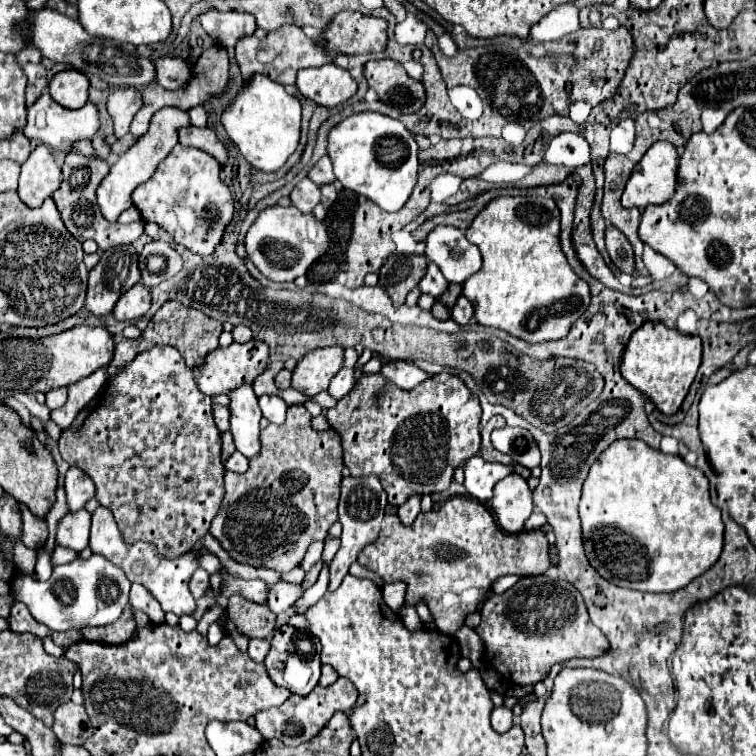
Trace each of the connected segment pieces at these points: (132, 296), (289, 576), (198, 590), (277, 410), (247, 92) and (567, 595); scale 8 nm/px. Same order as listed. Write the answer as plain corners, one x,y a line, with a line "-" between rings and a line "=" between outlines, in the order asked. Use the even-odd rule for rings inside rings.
141,283
133,285
127,293
121,295
121,301
117,301
117,309
113,309
115,319
137,319
143,317
151,307
151,293
=
297,567
297,569
293,569
293,571
285,573
285,575
281,575
279,583
291,583
291,585
301,585
303,577
305,577
305,571
303,571
301,567
=
197,569
193,573
193,577
189,579
189,591
195,599
203,597
205,595
205,589
209,587
209,573
205,569
=
261,395
259,397
259,407
263,411
263,417
269,423
281,425
285,421
285,411
287,411
287,403
277,397
277,395
=
257,73
225,107
221,123
245,161
259,171
271,173
283,167
289,155
297,149
301,133
301,103
297,97
289,95
281,83
=
545,575
523,577
503,595
489,597
481,605
481,625
475,631
485,643
485,661
517,685
535,685
549,673
551,665
569,661
573,657
595,657
609,647
607,637
601,633
599,627
591,623
581,593
577,593
577,589
567,581
549,579

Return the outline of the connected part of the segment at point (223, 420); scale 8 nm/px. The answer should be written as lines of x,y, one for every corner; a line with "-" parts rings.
213,405
213,417
215,417
215,425
221,433
229,429
229,409
227,407

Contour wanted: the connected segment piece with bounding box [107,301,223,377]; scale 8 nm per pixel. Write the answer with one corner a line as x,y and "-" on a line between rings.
167,301
153,315
153,319
149,321
147,329
141,333
141,337
137,337
137,339
121,339
115,345
115,355
113,355
107,371
113,377
113,373
117,373
117,369
121,369
121,365
129,363
137,353
141,353
145,349
151,349
155,345
171,345
171,347
179,349
179,353
185,359
187,367
191,367
191,369
199,367
201,361
205,359
205,353
217,349
217,339
219,339
221,331
223,331
223,323
221,321
211,319
211,317
203,315
201,311
197,311
197,309
189,309
183,303
179,303
179,301

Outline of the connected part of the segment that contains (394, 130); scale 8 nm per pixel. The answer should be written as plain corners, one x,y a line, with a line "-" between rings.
355,113
335,125
327,135
327,155
337,181
359,195
365,195
383,211
399,211
417,183
417,143
397,121
381,113

